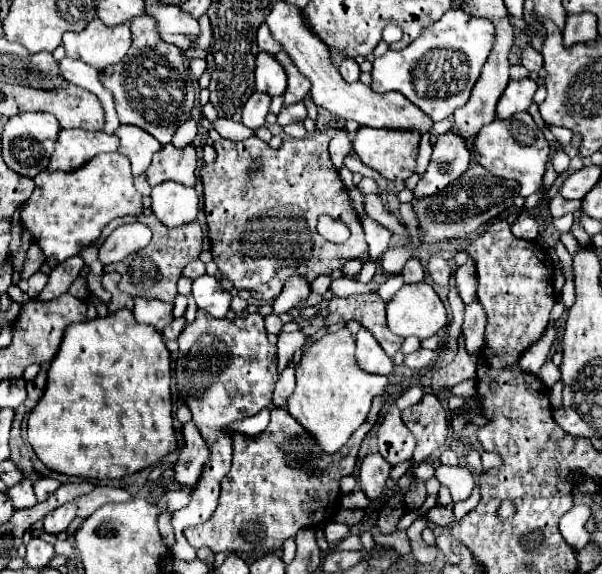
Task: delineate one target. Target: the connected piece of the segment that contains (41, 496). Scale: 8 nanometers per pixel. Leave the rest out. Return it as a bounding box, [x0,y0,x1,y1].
[35,479,59,501]

